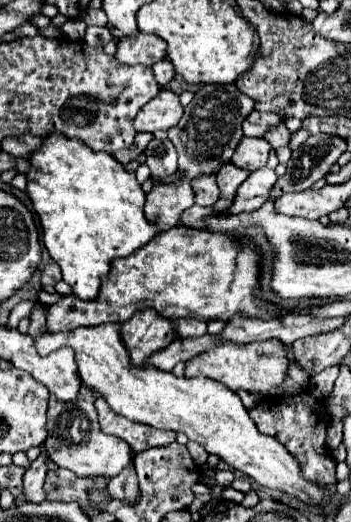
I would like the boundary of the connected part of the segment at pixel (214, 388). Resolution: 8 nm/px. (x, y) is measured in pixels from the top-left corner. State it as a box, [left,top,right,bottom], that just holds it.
[27,301,331,505]

